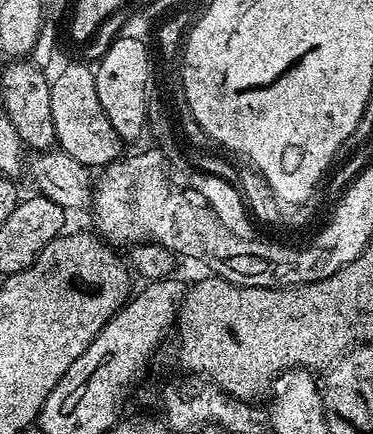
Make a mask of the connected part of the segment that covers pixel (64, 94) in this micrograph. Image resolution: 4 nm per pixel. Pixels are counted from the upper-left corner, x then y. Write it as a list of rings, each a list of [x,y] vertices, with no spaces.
[[[81,62],[66,64],[57,73],[56,79],[54,75],[51,80],[50,117],[54,121],[59,150],[70,153],[70,157],[74,157],[74,161],[78,161],[83,167],[103,169],[121,158],[122,140],[110,125],[110,117],[106,117],[102,101],[98,101],[95,70],[87,62]]]

